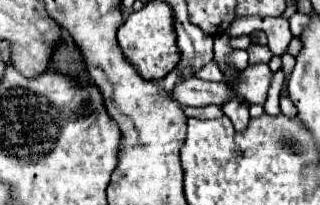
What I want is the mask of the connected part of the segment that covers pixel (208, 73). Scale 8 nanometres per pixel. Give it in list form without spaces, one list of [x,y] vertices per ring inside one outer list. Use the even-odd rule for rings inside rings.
[[[213,61],[213,63],[207,63],[205,67],[201,67],[201,71],[197,71],[197,77],[199,77],[199,79],[205,79],[205,81],[217,81],[217,83],[225,79],[215,61]]]

